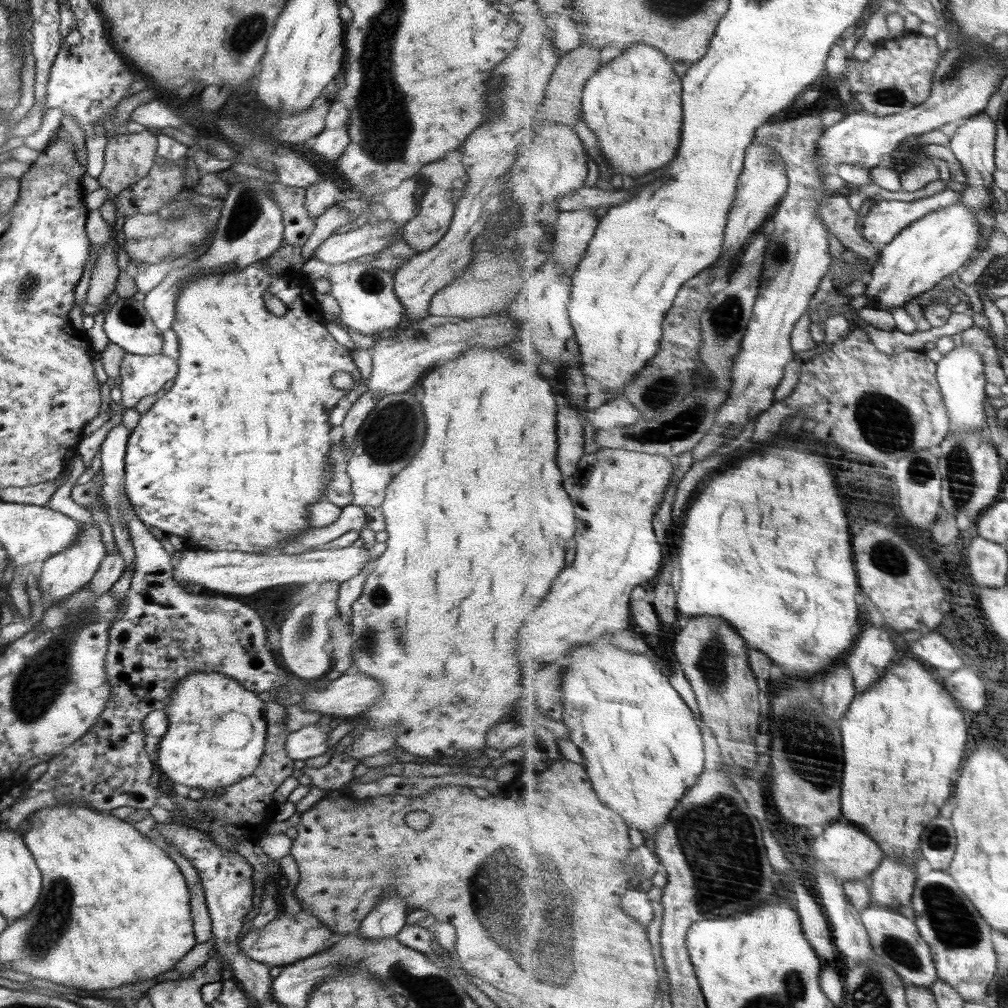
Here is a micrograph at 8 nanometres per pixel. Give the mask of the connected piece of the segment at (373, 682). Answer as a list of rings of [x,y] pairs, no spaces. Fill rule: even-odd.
[[[346,673],[332,681],[326,688],[315,689],[314,686],[306,684],[303,706],[307,710],[319,712],[324,716],[332,716],[332,718],[358,718],[359,714],[370,708],[370,705],[373,705],[381,697],[382,691],[381,682],[370,675]]]

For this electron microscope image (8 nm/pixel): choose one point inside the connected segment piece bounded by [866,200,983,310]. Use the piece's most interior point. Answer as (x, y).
(917, 260)

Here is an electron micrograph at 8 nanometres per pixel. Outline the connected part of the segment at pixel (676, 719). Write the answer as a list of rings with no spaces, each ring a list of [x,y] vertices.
[[[612,634],[590,646],[577,648],[571,654],[574,662],[569,662],[562,679],[564,722],[571,728],[574,742],[586,754],[586,768],[590,768],[590,778],[602,802],[622,814],[630,828],[641,831],[646,839],[656,840],[657,832],[669,822],[681,800],[705,774],[706,737],[702,726],[698,726],[694,712],[670,684],[669,671],[659,663],[655,666],[651,653],[637,654],[616,647],[612,644]]]

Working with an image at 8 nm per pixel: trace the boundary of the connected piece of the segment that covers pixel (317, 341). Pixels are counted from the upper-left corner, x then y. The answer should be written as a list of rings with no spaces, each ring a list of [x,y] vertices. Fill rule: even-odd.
[[[265,259],[257,260],[244,268],[237,268],[236,270],[226,271],[226,274],[220,274],[220,270],[218,270],[218,274],[214,274],[214,271],[209,271],[208,274],[199,274],[198,276],[193,276],[189,278],[182,286],[181,292],[179,292],[177,301],[176,301],[176,314],[174,322],[172,323],[172,330],[177,334],[177,340],[179,342],[179,358],[176,360],[178,365],[178,372],[174,378],[174,384],[166,395],[162,399],[158,399],[158,401],[146,412],[146,414],[142,415],[140,418],[139,426],[136,426],[130,432],[130,438],[128,438],[126,445],[126,455],[125,455],[125,475],[124,475],[124,486],[125,499],[133,506],[133,512],[136,517],[140,519],[140,522],[150,530],[152,527],[156,527],[160,529],[166,536],[168,535],[176,535],[182,537],[185,541],[187,548],[192,549],[206,549],[208,551],[212,550],[220,550],[220,551],[236,551],[240,552],[260,552],[263,550],[272,550],[274,553],[279,551],[282,546],[290,542],[290,539],[294,539],[294,537],[298,537],[302,531],[308,531],[311,528],[309,520],[309,506],[324,499],[325,486],[327,482],[329,482],[329,476],[331,476],[333,467],[330,466],[330,462],[328,462],[328,455],[330,455],[330,429],[331,424],[328,422],[328,415],[330,415],[330,411],[338,405],[338,401],[342,400],[342,398],[346,397],[349,390],[338,390],[338,388],[334,388],[332,384],[330,384],[330,378],[334,372],[348,372],[348,374],[352,375],[354,378],[354,382],[356,382],[356,386],[359,383],[362,383],[362,378],[360,377],[360,371],[358,367],[352,361],[352,356],[350,355],[350,349],[347,349],[343,345],[340,345],[330,332],[326,328],[326,321],[324,318],[324,312],[322,308],[317,303],[317,300],[313,297],[314,291],[311,290],[311,286],[309,285],[310,280],[306,279],[306,277],[302,277],[300,274],[292,273],[284,273],[280,276],[276,276],[267,270],[267,262]],[[264,292],[270,292],[270,294],[274,294],[284,302],[286,305],[286,313],[282,317],[278,317],[273,315],[268,311],[266,305],[264,305],[264,299],[262,296]]]

